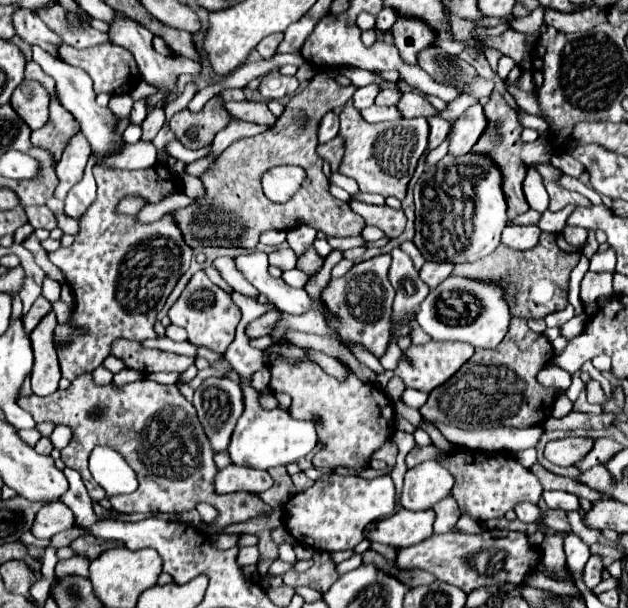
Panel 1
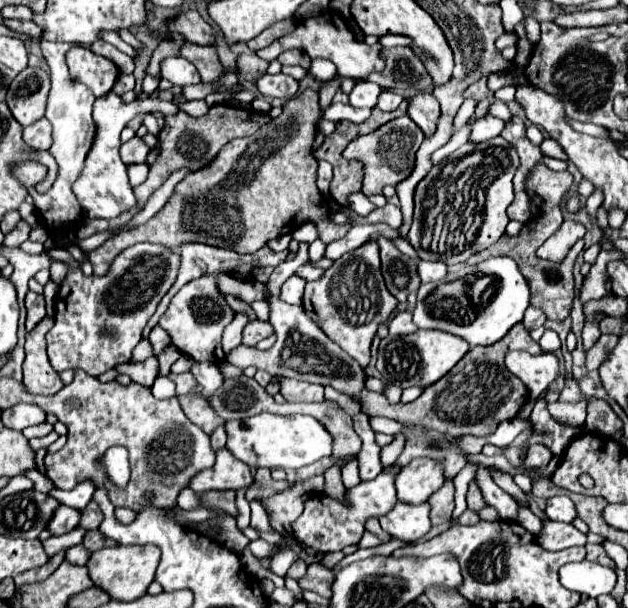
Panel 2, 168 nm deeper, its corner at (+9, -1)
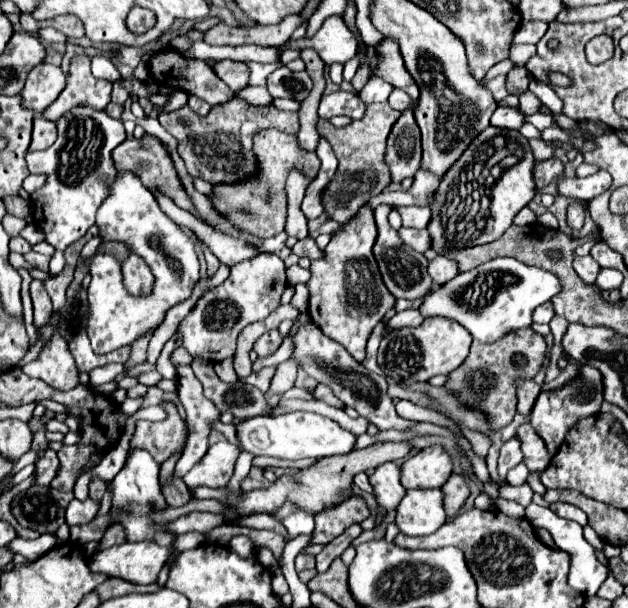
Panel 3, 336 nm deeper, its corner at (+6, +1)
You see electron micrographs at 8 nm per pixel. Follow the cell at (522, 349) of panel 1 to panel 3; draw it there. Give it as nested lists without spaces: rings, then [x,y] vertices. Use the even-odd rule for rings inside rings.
[[[530,328],[520,330],[520,332],[510,332],[508,336],[504,336],[502,340],[494,344],[480,344],[478,340],[474,340],[468,358],[454,372],[448,374],[448,382],[444,384],[444,388],[456,394],[462,406],[482,412],[488,418],[490,430],[500,430],[506,424],[510,424],[516,414],[516,402],[518,402],[516,382],[532,380],[540,372],[544,358],[546,358],[544,336],[536,334]],[[514,352],[522,352],[528,358],[528,364],[522,368],[516,368],[510,360]]]

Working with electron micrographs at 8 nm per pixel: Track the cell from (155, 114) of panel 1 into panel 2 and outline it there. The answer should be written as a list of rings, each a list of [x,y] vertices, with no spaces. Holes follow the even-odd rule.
[[[135,136],[135,138],[131,138],[129,142],[121,144],[119,154],[121,154],[121,160],[123,160],[127,166],[131,166],[131,164],[143,164],[143,162],[147,162],[149,146],[147,146],[139,136]]]

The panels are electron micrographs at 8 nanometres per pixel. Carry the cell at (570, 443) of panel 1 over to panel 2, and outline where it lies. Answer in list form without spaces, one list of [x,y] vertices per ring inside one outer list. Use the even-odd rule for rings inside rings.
[[[531,446],[525,456],[525,468],[543,468],[553,458],[551,450],[545,446]]]

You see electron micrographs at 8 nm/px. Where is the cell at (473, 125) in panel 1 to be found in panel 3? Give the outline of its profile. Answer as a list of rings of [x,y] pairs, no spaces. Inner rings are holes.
[[[496,108],[490,118],[490,124],[496,128],[518,130],[522,126],[522,122],[524,122],[524,118],[516,108]]]

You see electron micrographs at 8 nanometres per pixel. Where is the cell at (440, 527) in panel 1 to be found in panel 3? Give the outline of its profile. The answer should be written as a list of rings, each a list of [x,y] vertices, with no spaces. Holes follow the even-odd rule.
[[[452,474],[448,478],[448,482],[442,486],[442,492],[444,492],[444,510],[446,510],[446,516],[454,518],[458,514],[460,506],[470,496],[470,486],[466,484],[466,480],[462,476]]]

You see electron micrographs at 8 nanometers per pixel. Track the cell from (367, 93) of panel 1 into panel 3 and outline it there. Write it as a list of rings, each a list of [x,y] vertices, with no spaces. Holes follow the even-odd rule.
[[[376,76],[376,78],[370,78],[370,80],[366,82],[366,86],[358,92],[358,96],[362,98],[364,104],[374,104],[374,102],[384,102],[384,100],[388,100],[390,92],[392,92],[392,86],[386,84],[382,78]]]

